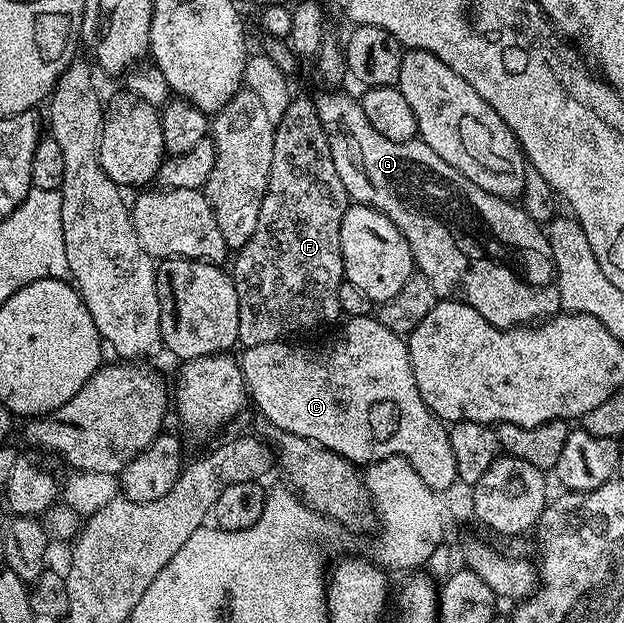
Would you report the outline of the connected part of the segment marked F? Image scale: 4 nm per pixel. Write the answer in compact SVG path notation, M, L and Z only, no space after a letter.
M298 95L292 98L285 113L279 118L275 125L274 134L274 159L270 162L270 174L266 182L266 194L262 198L262 210L258 214L258 226L254 226L254 234L245 242L244 247L235 253L236 265L230 268L231 283L236 285L235 306L238 310L238 334L239 343L244 348L258 346L262 342L274 342L285 338L300 338L303 332L320 332L323 328L328 328L336 319L342 316L339 300L339 290L345 283L344 279L344 259L340 253L340 231L342 230L342 218L350 206L350 197L344 185L341 165L334 155L334 148L328 145L329 129L325 128L316 113L315 103L311 99Z

